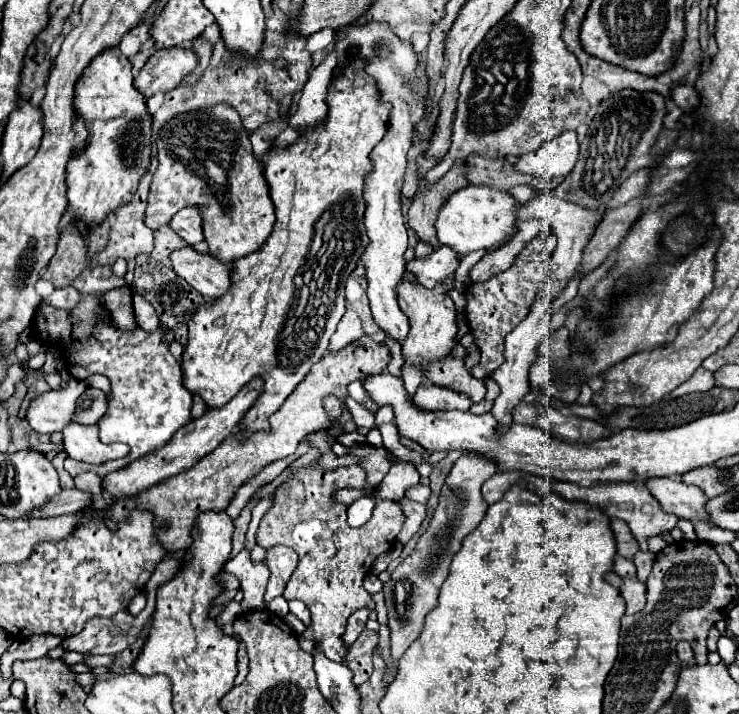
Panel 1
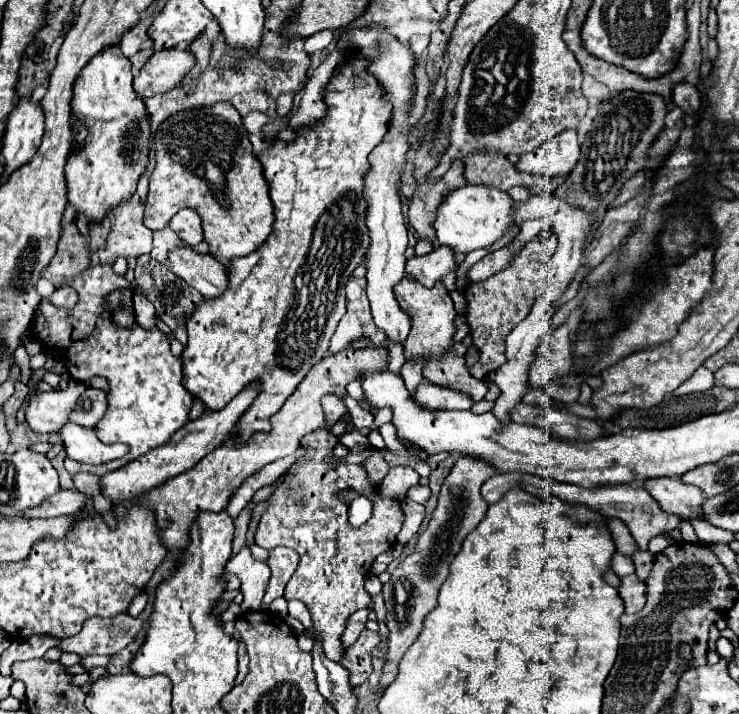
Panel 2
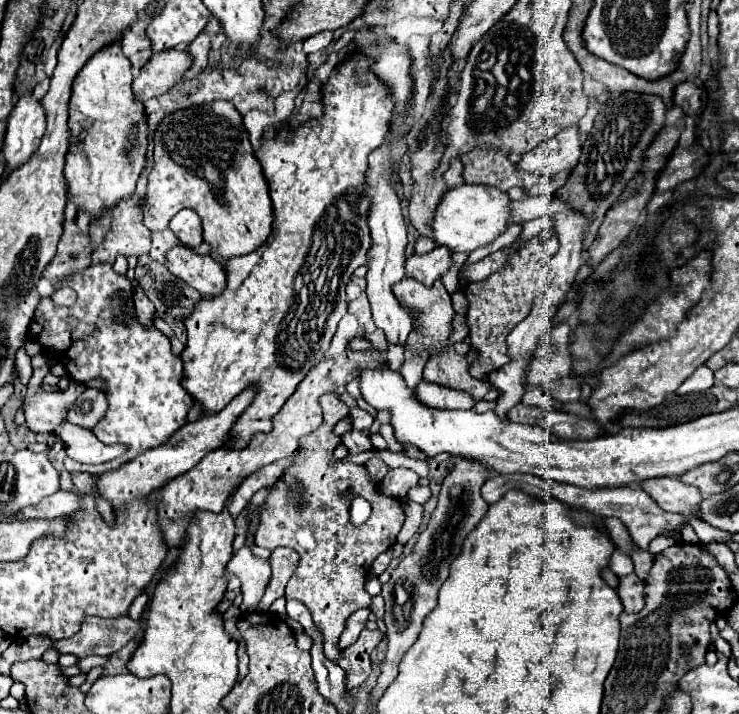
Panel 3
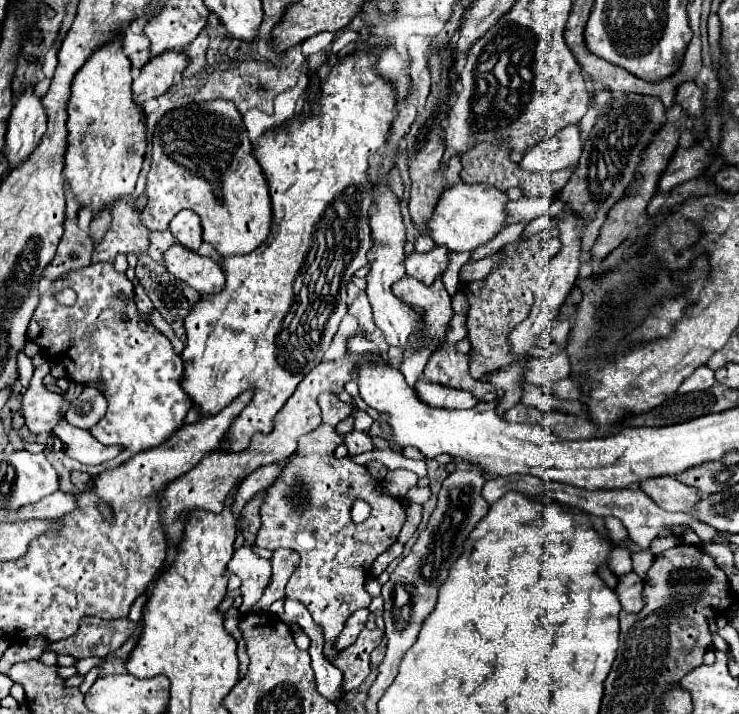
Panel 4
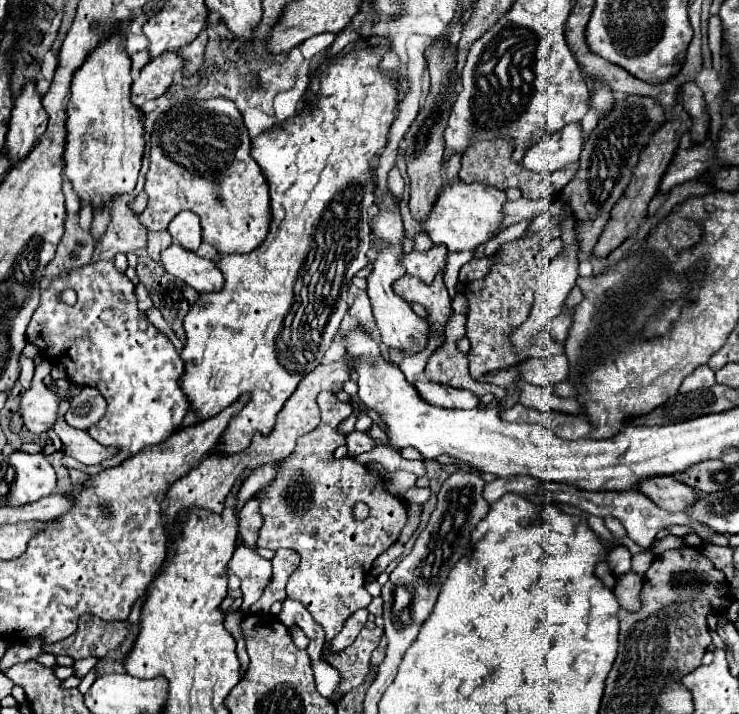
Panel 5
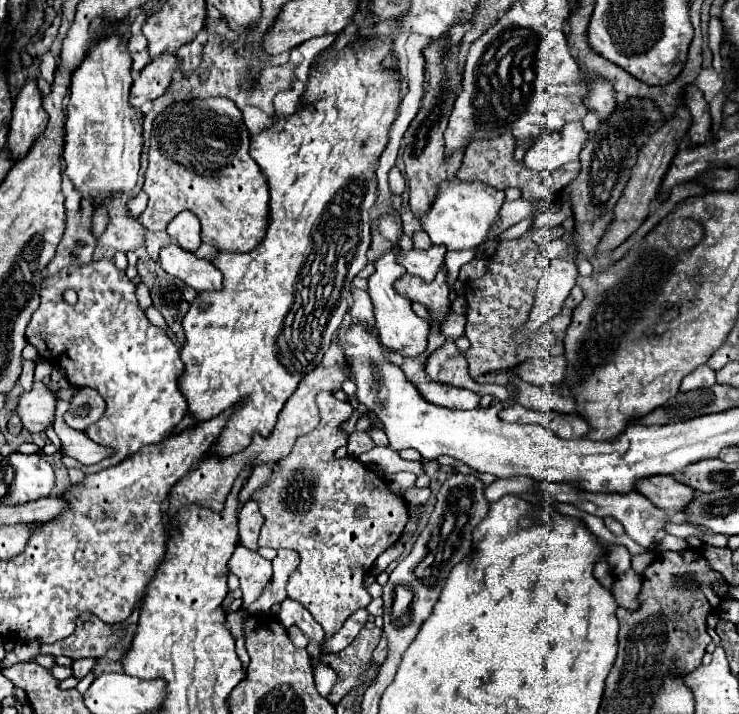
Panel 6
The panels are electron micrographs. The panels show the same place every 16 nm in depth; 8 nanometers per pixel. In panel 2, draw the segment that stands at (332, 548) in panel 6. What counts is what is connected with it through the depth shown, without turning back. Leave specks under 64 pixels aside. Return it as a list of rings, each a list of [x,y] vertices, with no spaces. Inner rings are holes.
[[[334,394],[322,396],[322,408],[326,424],[300,440],[300,444],[306,446],[306,456],[310,456],[310,460],[302,462],[300,456],[298,462],[286,470],[284,482],[278,484],[268,496],[268,508],[260,518],[254,538],[262,548],[272,550],[276,546],[288,546],[300,554],[300,564],[286,584],[284,598],[296,598],[306,604],[312,614],[314,628],[322,638],[324,654],[328,660],[338,662],[344,654],[344,648],[340,646],[344,624],[352,612],[368,608],[372,598],[364,590],[364,580],[376,556],[390,550],[396,542],[396,536],[404,524],[404,512],[398,500],[378,496],[378,488],[368,482],[366,470],[358,464],[324,464],[324,458],[330,456],[334,446],[340,442],[340,438],[332,434],[332,426],[346,416],[348,408]],[[340,490],[360,492],[372,502],[374,510],[366,524],[358,528],[348,524],[350,504],[338,498]]]

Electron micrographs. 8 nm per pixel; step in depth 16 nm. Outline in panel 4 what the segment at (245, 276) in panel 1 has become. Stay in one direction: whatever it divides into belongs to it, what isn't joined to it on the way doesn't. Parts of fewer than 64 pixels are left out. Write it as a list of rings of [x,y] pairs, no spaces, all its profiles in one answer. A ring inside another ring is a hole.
[[[356,48],[354,52],[346,54],[346,56],[338,56],[338,62],[334,66],[330,66],[330,74],[318,82],[314,82],[316,94],[318,94],[318,114],[306,114],[302,118],[294,116],[292,120],[282,122],[280,126],[264,132],[258,140],[256,146],[252,148],[252,156],[262,164],[262,172],[266,176],[266,182],[270,184],[270,200],[272,200],[272,226],[270,226],[270,234],[268,238],[252,252],[252,254],[242,254],[242,256],[224,256],[218,264],[224,270],[226,276],[226,286],[222,292],[212,294],[212,296],[200,296],[200,300],[194,304],[192,312],[184,318],[184,330],[186,330],[186,346],[180,352],[180,358],[184,360],[184,376],[180,380],[184,392],[188,394],[188,398],[192,400],[192,406],[198,408],[200,416],[214,416],[220,410],[224,410],[232,400],[236,400],[242,392],[252,392],[252,400],[250,404],[232,420],[228,432],[224,434],[224,444],[220,448],[228,450],[228,452],[240,452],[244,448],[248,448],[250,438],[256,432],[268,434],[274,428],[274,416],[280,412],[280,408],[284,406],[284,402],[294,394],[296,386],[300,384],[300,380],[314,368],[320,364],[320,360],[324,358],[324,352],[328,350],[338,324],[342,320],[342,316],[348,310],[346,304],[346,286],[350,284],[352,276],[356,274],[356,270],[360,270],[362,266],[368,264],[366,252],[368,248],[372,248],[372,238],[370,238],[370,226],[368,226],[368,208],[372,206],[372,184],[370,184],[370,176],[368,176],[368,168],[370,168],[370,156],[374,152],[378,152],[388,136],[390,124],[396,116],[396,90],[394,86],[384,80],[384,76],[380,76],[376,72],[376,62],[378,56],[374,56],[372,52],[364,50],[364,48]]]

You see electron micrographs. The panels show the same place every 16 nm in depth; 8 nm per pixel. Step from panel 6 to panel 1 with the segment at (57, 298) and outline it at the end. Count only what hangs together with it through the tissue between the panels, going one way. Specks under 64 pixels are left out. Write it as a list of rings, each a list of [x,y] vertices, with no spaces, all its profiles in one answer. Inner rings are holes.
[[[94,266],[90,272],[80,274],[72,286],[80,292],[78,306],[72,310],[60,310],[42,302],[32,322],[32,334],[36,340],[62,350],[60,358],[66,362],[72,378],[88,380],[92,374],[102,374],[110,380],[112,390],[108,396],[108,412],[98,422],[98,438],[104,444],[124,442],[130,446],[130,452],[124,458],[104,462],[100,466],[84,464],[72,458],[64,460],[64,468],[70,472],[70,476],[80,472],[96,472],[98,476],[106,476],[108,472],[124,468],[132,460],[160,448],[176,430],[188,424],[192,394],[182,386],[180,360],[170,354],[168,342],[160,332],[146,332],[138,326],[134,330],[120,330],[108,316],[98,316],[100,312],[108,314],[108,308],[100,296],[114,288],[128,288],[124,278],[114,276],[110,266]]]

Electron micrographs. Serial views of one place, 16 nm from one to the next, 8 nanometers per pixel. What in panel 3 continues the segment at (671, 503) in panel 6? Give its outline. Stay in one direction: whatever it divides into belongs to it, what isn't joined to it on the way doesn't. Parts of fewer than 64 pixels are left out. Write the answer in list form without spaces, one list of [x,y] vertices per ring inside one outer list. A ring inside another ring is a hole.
[[[656,478],[644,480],[642,490],[666,512],[696,512],[702,502],[702,494],[698,488],[682,484],[678,478]]]

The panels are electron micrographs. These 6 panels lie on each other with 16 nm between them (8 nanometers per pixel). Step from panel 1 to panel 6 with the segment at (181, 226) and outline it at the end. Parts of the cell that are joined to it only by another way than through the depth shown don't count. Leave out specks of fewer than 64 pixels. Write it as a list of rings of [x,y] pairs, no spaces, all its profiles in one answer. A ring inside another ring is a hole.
[[[180,212],[180,216],[172,218],[172,222],[166,228],[172,242],[178,242],[180,248],[188,252],[196,252],[200,246],[200,222],[192,212]]]

